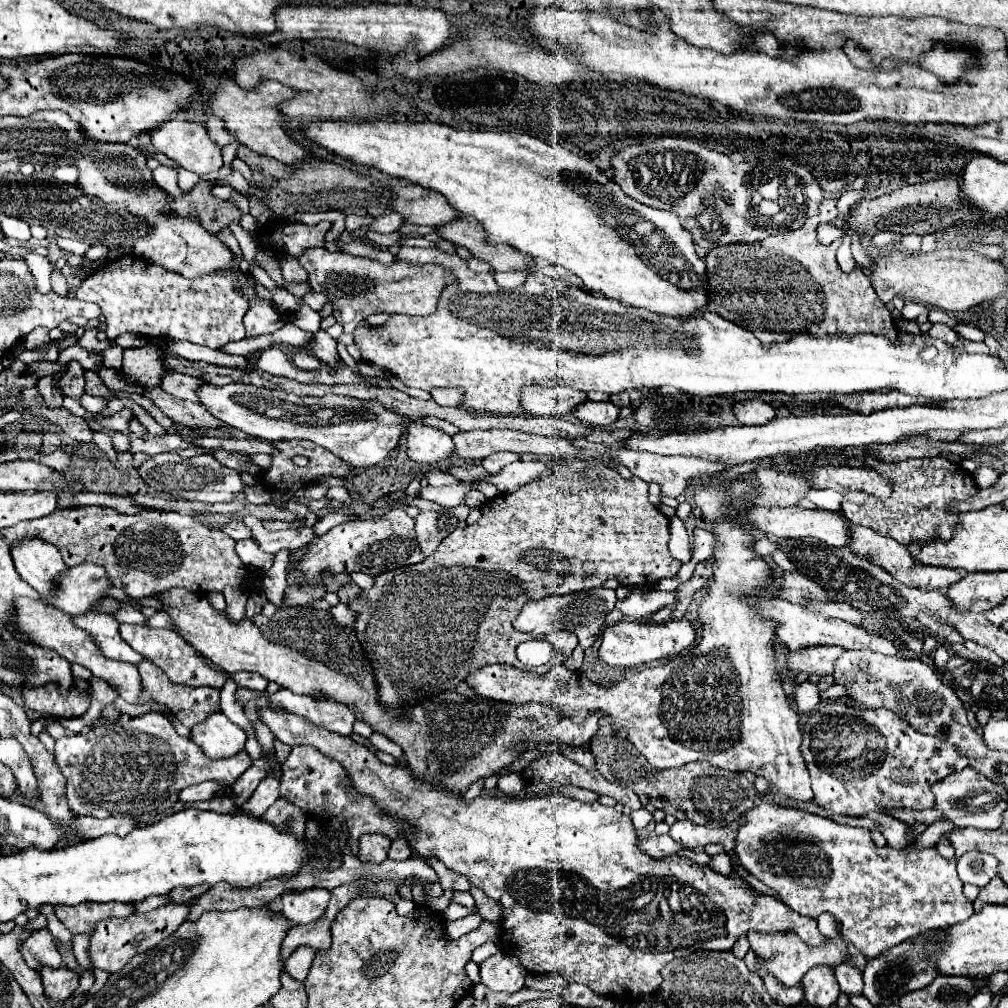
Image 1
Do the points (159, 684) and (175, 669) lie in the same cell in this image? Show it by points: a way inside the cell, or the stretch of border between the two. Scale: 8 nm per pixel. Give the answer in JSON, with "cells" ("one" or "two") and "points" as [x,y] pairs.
{"cells":"two","points":[[144,660],[155,663],[173,683],[189,687],[214,687],[220,690]]}

